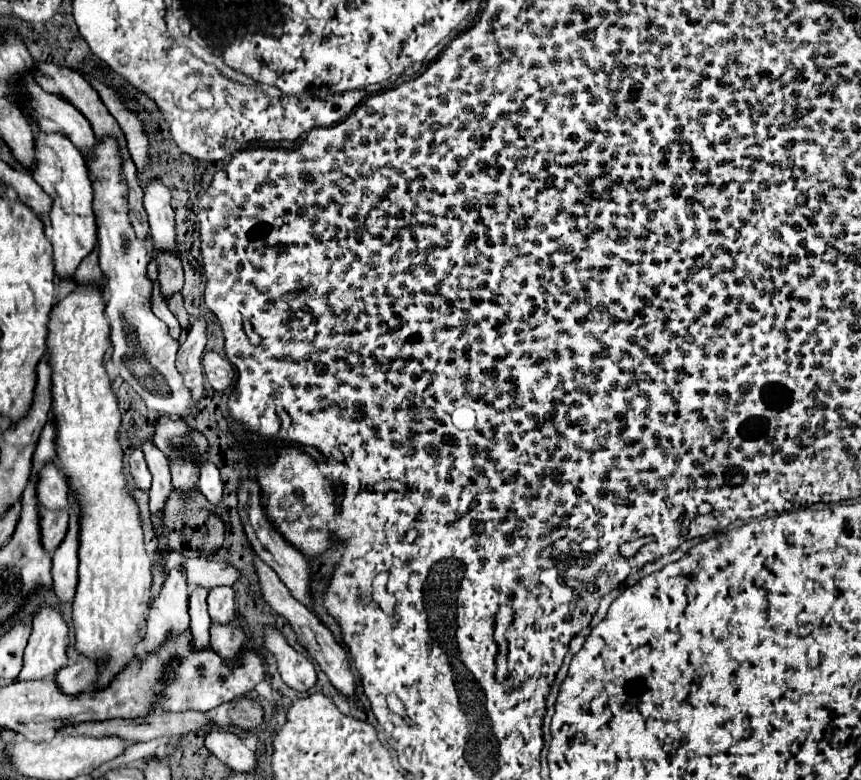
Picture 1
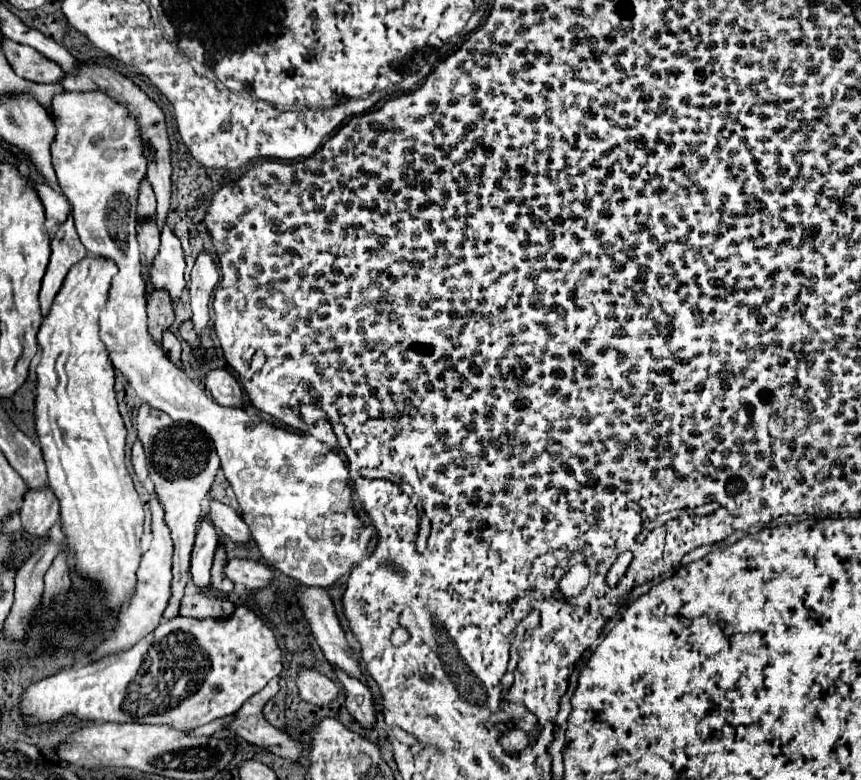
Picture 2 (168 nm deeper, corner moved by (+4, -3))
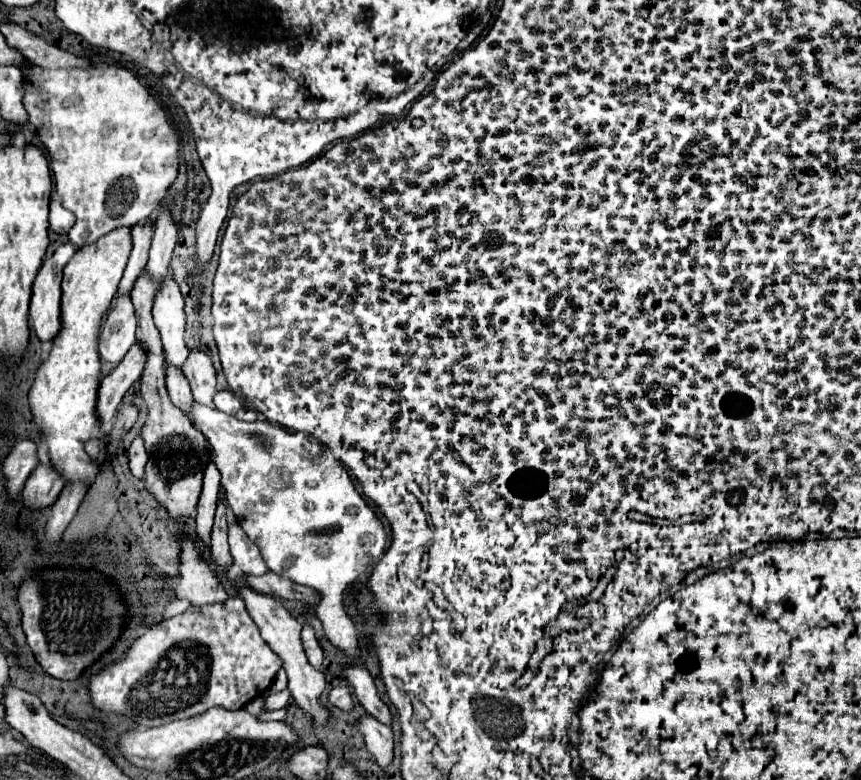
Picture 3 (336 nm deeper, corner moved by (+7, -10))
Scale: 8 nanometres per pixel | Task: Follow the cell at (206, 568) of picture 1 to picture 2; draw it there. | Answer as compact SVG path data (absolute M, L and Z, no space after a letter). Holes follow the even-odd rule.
M229 559L223 567L223 573L229 581L233 581L235 585L241 583L247 589L265 587L273 579L271 569L267 569L265 565L251 561L251 559Z

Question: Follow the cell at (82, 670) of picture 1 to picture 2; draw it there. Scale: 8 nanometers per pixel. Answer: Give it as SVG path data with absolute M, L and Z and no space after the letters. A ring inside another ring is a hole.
M151 491L151 501L149 501L149 509L151 509L151 531L153 531L153 541L151 547L143 553L141 565L137 569L137 591L135 597L131 599L131 603L127 607L121 609L115 629L109 633L109 637L95 649L91 661L99 661L107 655L113 653L121 653L127 651L129 647L133 647L137 641L141 641L145 635L149 635L161 621L161 615L167 607L167 601L171 597L171 555L173 555L173 541L169 535L169 527L165 525L165 511L157 499L157 493Z

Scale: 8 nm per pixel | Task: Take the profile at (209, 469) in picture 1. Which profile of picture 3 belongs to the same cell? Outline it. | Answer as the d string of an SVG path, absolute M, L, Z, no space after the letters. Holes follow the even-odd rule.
M230 524L228 540L234 564L240 566L246 576L262 576L268 572L268 566L264 564L258 546L246 536L246 532L238 524Z

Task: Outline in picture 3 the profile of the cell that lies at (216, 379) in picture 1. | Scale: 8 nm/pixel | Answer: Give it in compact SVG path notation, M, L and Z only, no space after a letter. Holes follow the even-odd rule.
M224 390L224 392L216 392L216 396L214 396L214 404L216 404L216 408L220 410L220 412L224 412L224 414L230 414L230 416L236 416L236 418L240 418L240 420L256 420L256 412L248 412L246 408L244 408L244 404L240 402L240 398L236 398L232 392L228 392L228 390Z

